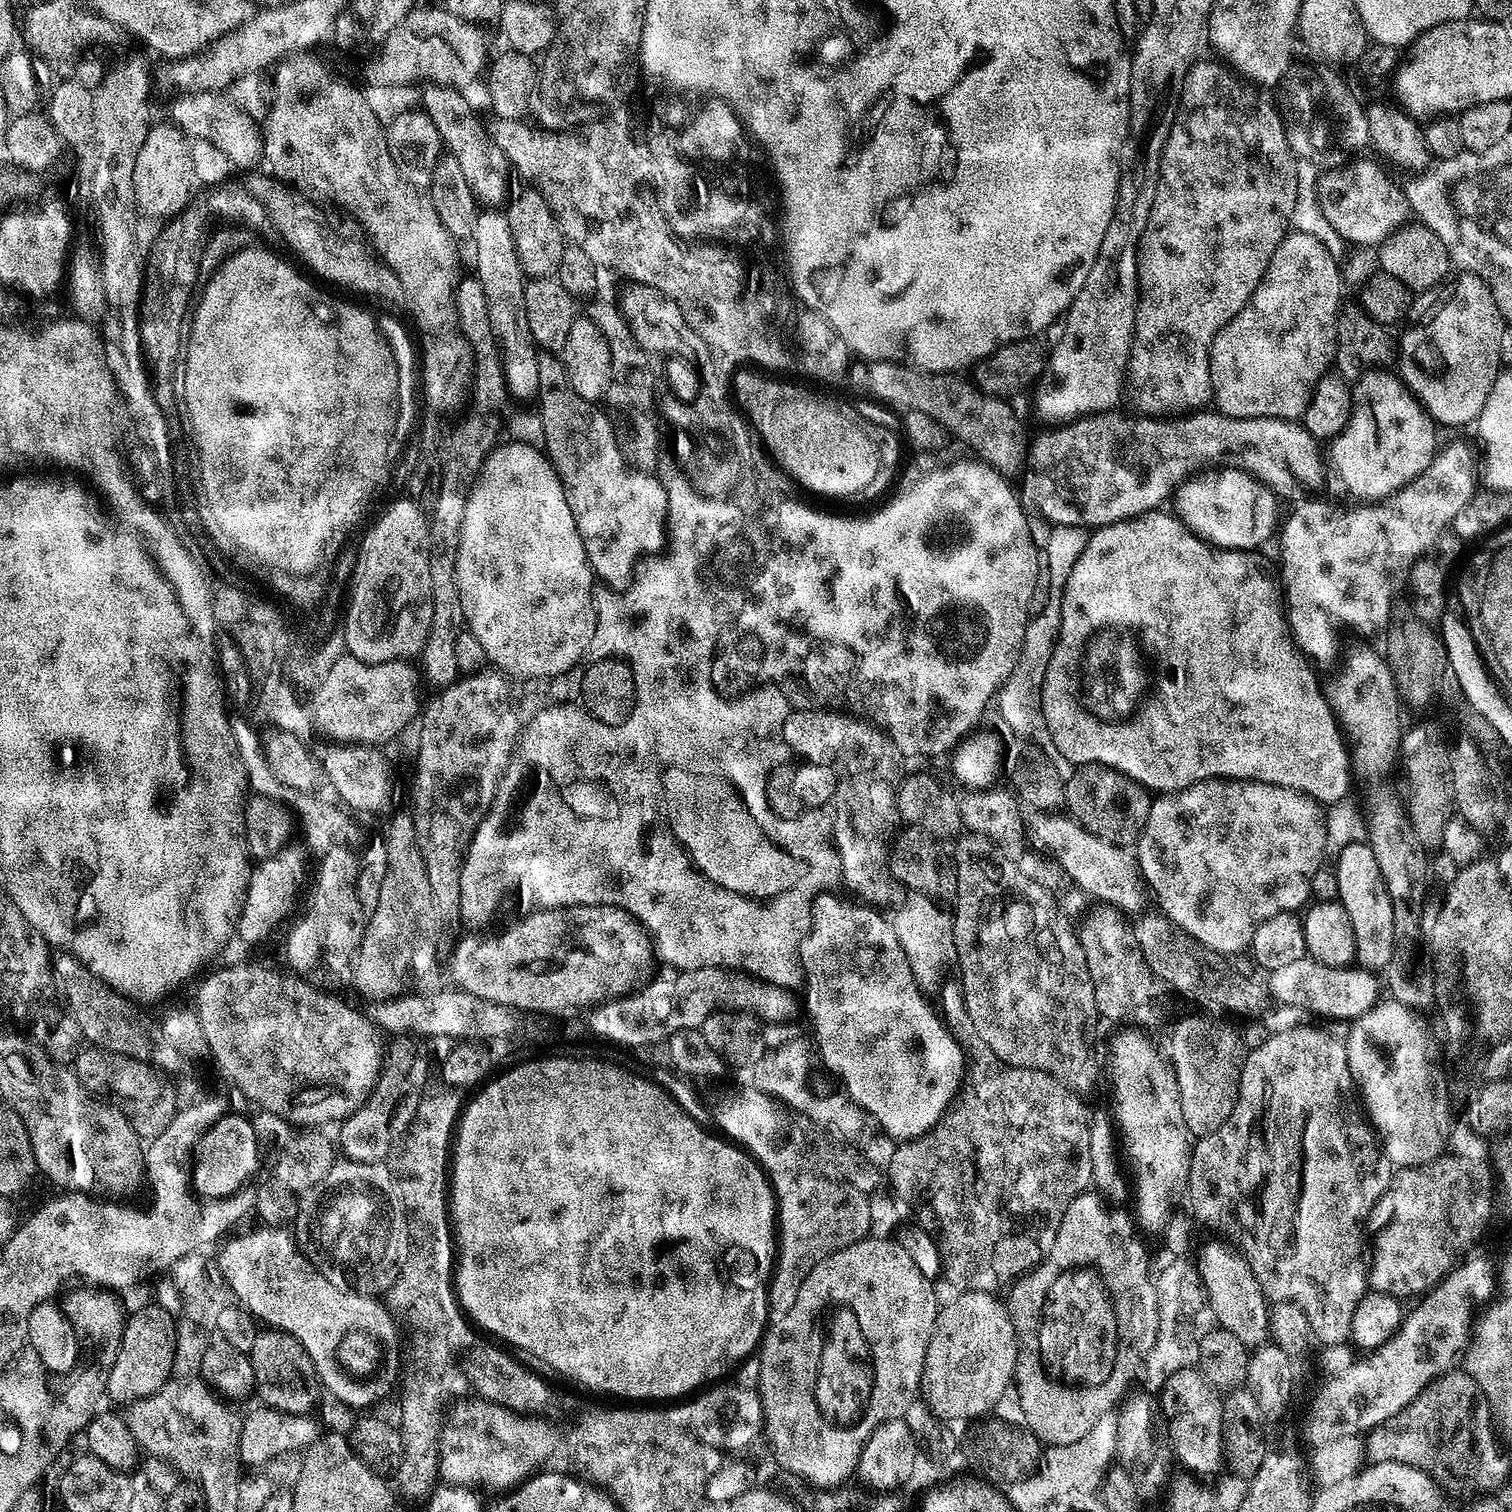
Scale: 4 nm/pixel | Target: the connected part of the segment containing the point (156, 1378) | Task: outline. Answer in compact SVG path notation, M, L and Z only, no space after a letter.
M156 1302L127 1317L120 1349L114 1358L114 1366L108 1372L107 1399L117 1400L120 1406L127 1406L135 1400L154 1395L161 1386L168 1383L174 1362L176 1326L173 1313L167 1312Z

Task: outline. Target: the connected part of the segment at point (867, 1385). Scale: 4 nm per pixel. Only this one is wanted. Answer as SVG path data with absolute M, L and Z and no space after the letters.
M865 1238L856 1244L843 1248L839 1252L833 1252L820 1264L814 1266L809 1273L808 1279L801 1287L798 1300L794 1308L784 1317L777 1319L764 1333L762 1347L759 1349L760 1356L760 1385L758 1391L760 1400L764 1403L764 1432L766 1440L772 1443L772 1452L776 1460L788 1472L793 1472L800 1480L805 1480L816 1490L836 1490L849 1483L848 1479L856 1476L858 1458L862 1454L862 1446L870 1434L882 1422L890 1422L903 1418L910 1406L918 1400L924 1383L924 1363L930 1346L930 1340L936 1326L936 1292L933 1281L924 1277L922 1270L914 1264L914 1258L910 1256L895 1239L872 1240Z

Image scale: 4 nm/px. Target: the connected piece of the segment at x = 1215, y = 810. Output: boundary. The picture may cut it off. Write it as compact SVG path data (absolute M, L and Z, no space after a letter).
M1203 780L1194 786L1182 789L1181 792L1169 792L1153 799L1150 818L1146 822L1144 833L1135 845L1134 855L1151 895L1164 907L1161 909L1168 919L1174 921L1183 932L1190 934L1211 952L1233 954L1232 952L1240 952L1243 948L1245 951L1251 945L1258 926L1262 926L1266 918L1274 918L1274 914L1283 912L1296 912L1309 903L1312 896L1312 879L1316 871L1322 867L1323 860L1320 859L1328 852L1325 815L1325 809L1311 796L1307 796L1305 792L1290 790L1286 786L1263 784L1257 780Z

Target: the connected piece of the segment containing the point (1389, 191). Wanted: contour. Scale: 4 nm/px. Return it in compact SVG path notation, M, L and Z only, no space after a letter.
M1379 159L1376 160L1356 160L1353 164L1348 162L1333 167L1318 180L1320 206L1336 233L1349 245L1379 246L1410 220L1410 205L1405 189L1399 188L1384 173L1385 165Z

